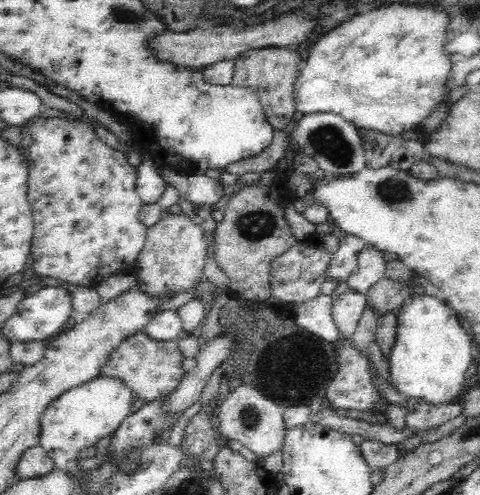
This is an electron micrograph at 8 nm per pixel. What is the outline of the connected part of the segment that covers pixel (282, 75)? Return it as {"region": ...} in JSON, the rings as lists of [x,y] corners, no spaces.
{"region":[[[286,48],[250,50],[248,54],[242,54],[234,60],[234,74],[230,85],[252,90],[262,105],[266,121],[274,130],[286,132],[294,114],[293,88],[298,74],[301,73],[300,62],[300,55]]]}

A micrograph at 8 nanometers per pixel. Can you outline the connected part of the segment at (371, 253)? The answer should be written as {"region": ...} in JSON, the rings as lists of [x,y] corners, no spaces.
{"region":[[[367,244],[360,254],[360,262],[358,262],[356,270],[345,282],[348,290],[366,294],[373,284],[385,278],[386,266],[387,262],[383,253],[371,244]]]}

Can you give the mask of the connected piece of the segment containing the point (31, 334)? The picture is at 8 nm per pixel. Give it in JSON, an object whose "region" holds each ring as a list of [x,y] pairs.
{"region":[[[46,287],[27,293],[19,302],[17,312],[2,327],[4,337],[12,341],[49,341],[61,334],[62,328],[72,321],[75,313],[71,301],[71,292],[62,287]]]}

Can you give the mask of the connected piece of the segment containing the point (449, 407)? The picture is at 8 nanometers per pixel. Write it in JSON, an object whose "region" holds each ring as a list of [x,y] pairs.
{"region":[[[422,400],[414,410],[409,411],[405,417],[405,423],[412,428],[424,428],[424,426],[442,426],[452,418],[458,418],[462,412],[462,406],[454,402],[434,404]]]}

